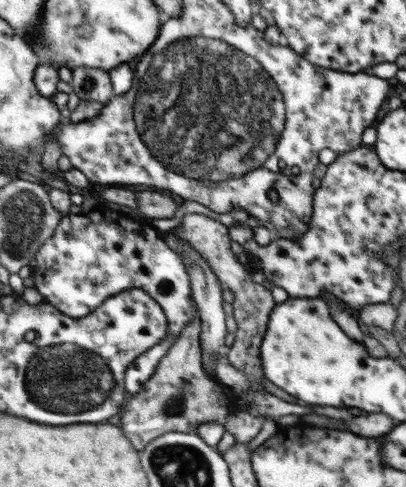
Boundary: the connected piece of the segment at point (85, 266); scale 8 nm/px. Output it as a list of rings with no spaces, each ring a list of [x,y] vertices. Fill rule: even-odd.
[[[95,208],[87,215],[67,213],[60,219],[54,234],[41,244],[34,258],[35,266],[31,267],[30,273],[34,288],[39,290],[45,302],[54,304],[59,311],[75,319],[93,313],[107,298],[125,290],[141,289],[159,301],[169,320],[169,330],[157,346],[142,353],[136,358],[135,367],[127,371],[127,391],[131,393],[141,391],[145,383],[154,377],[162,358],[169,353],[170,347],[182,334],[182,330],[186,329],[196,316],[197,307],[194,305],[191,279],[182,256],[171,250],[165,241],[159,238],[156,228],[145,225],[143,233],[143,225],[137,223],[127,213],[107,208]]]

